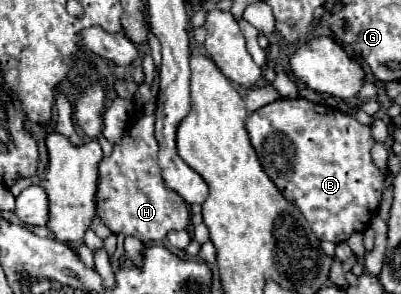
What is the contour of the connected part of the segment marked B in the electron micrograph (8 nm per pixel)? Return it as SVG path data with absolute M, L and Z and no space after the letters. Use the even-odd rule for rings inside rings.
M277 99L245 119L245 129L249 133L251 145L261 161L263 171L281 191L281 195L291 201L307 219L313 233L321 241L343 243L353 233L365 231L371 219L377 215L377 207L385 193L385 177L371 159L371 145L375 143L369 125L361 125L355 117L341 113L339 109L311 103L307 99Z

